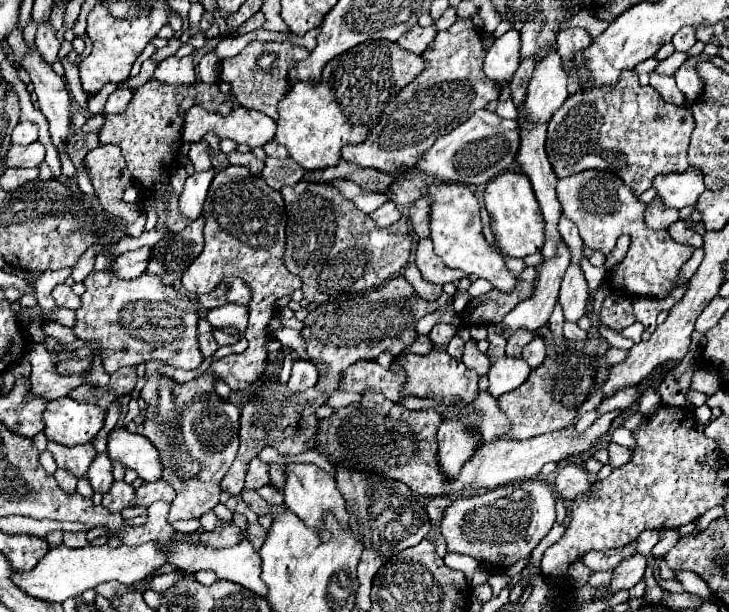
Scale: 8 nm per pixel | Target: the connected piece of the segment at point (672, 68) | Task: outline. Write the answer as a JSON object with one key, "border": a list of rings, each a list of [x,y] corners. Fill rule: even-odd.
{"border":[[[674,52],[672,56],[668,56],[666,60],[662,60],[662,62],[658,64],[656,72],[658,72],[658,74],[664,74],[664,76],[672,76],[672,74],[686,62],[686,58],[688,58],[686,52]]]}

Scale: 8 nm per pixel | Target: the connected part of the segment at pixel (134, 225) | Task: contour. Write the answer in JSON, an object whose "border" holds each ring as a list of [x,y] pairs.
{"border":[[[106,144],[106,146],[98,146],[96,150],[88,152],[88,156],[84,158],[84,166],[90,174],[90,180],[96,188],[96,196],[102,204],[102,208],[106,212],[110,212],[112,216],[120,218],[126,228],[124,228],[124,236],[130,236],[130,238],[138,238],[142,232],[144,232],[144,224],[146,224],[146,214],[142,212],[140,204],[126,204],[122,200],[122,194],[126,188],[134,186],[134,180],[130,176],[130,170],[126,168],[126,162],[124,162],[124,156],[120,154],[120,148],[114,146],[114,144]]]}

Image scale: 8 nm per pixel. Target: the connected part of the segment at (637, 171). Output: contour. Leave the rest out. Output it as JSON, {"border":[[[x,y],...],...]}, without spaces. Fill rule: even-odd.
{"border":[[[634,72],[622,76],[614,88],[588,88],[586,92],[578,92],[568,96],[566,102],[554,112],[548,124],[548,140],[546,140],[546,154],[550,158],[552,170],[558,178],[566,178],[570,174],[596,168],[614,172],[624,184],[640,196],[652,186],[652,180],[658,174],[670,172],[686,172],[688,164],[688,144],[690,134],[694,130],[694,118],[690,108],[678,108],[674,104],[666,104],[658,92],[650,86],[640,86],[638,76]]]}

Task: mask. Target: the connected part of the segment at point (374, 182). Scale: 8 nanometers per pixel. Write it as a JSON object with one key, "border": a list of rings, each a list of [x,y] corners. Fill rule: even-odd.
{"border":[[[340,160],[336,166],[330,166],[326,170],[306,172],[308,182],[324,182],[324,180],[332,180],[332,178],[352,180],[358,186],[362,186],[366,192],[390,192],[390,186],[394,182],[390,174],[378,172],[374,168],[362,168],[362,166],[344,162],[344,160]]]}

